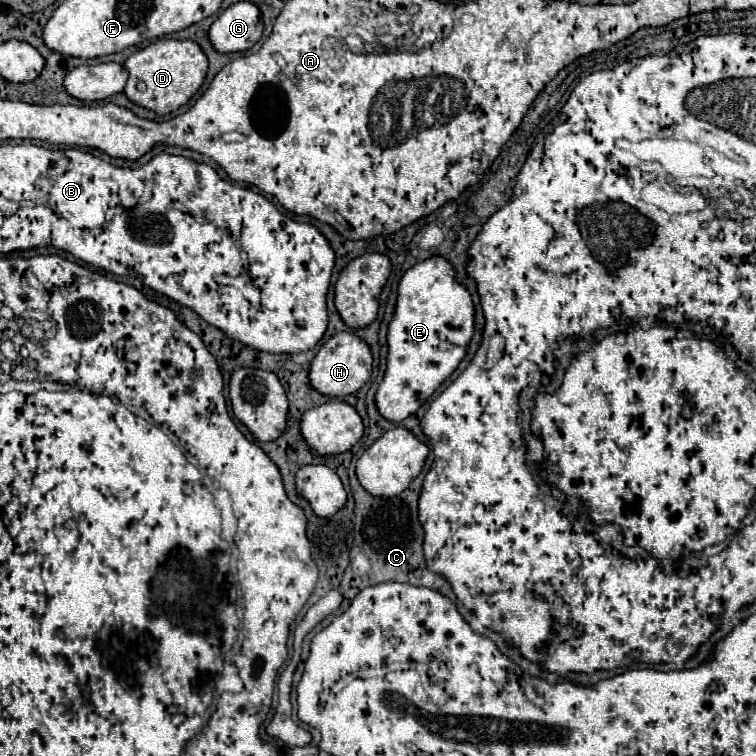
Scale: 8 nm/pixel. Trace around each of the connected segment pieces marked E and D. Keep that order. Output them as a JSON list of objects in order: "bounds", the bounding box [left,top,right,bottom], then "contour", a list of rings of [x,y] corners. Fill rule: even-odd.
[{"bounds":[376,255,474,423],"contour":[[[434,255],[408,269],[400,281],[394,319],[388,325],[388,367],[376,391],[378,411],[388,421],[400,423],[416,413],[466,355],[474,335],[474,303],[454,277],[452,263]]]},{"bounds":[124,39,208,115],"contour":[[[158,39],[148,47],[132,53],[124,61],[124,67],[130,71],[124,87],[128,99],[156,111],[158,115],[166,115],[186,105],[190,97],[202,87],[208,71],[208,59],[200,45],[192,39]]]}]

